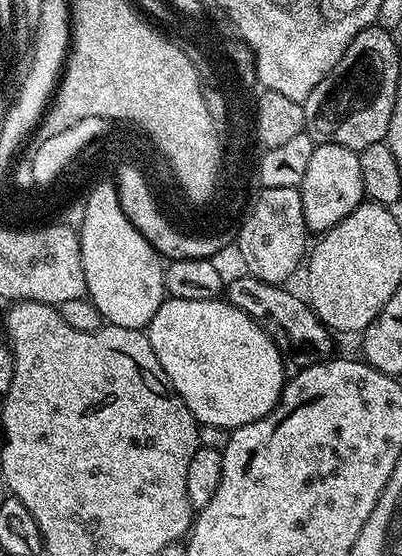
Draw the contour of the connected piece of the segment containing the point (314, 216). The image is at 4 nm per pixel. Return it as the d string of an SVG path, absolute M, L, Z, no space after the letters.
M317 144L299 187L303 200L306 231L324 232L343 220L365 198L363 175L359 173L359 153L339 144Z

